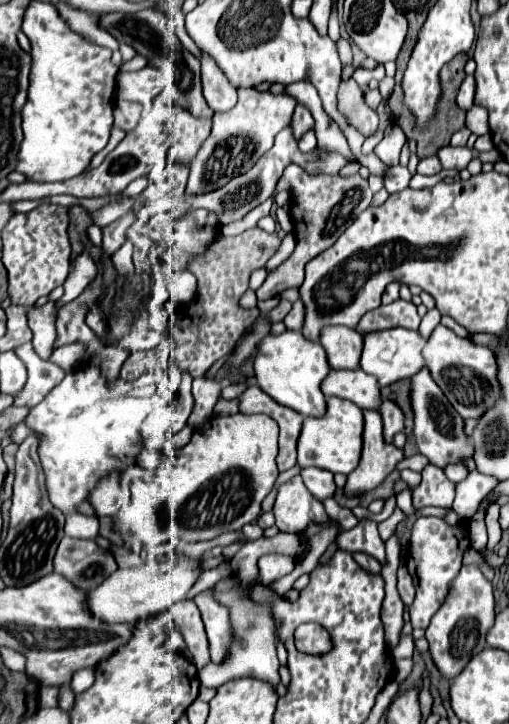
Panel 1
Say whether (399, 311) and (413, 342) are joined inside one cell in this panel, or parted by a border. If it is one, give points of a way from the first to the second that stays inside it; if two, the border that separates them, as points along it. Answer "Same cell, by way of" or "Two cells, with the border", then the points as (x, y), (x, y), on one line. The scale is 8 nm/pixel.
Two cells, with the border (363, 336), (365, 336), (367, 333), (374, 333), (375, 331), (381, 332), (387, 329), (394, 329), (395, 327), (404, 327), (408, 330), (419, 330)

